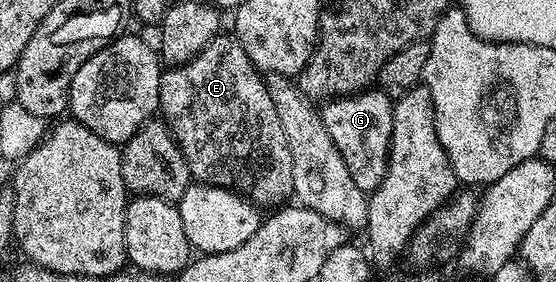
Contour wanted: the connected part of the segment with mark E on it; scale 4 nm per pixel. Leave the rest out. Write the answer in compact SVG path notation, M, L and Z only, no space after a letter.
M234 35L215 36L197 58L168 67L159 78L158 111L175 133L192 181L230 188L256 206L279 206L292 199L293 158L289 154L285 130L281 130L281 118L277 118L277 110L273 110L266 79L253 66L249 54L245 54Z

